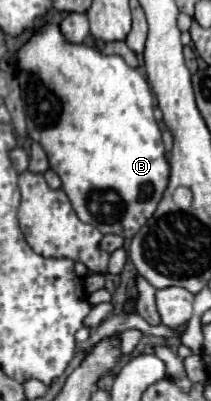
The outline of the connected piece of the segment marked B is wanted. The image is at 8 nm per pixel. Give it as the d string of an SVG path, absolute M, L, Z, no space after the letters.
M44 24L40 26L36 32L32 32L32 36L22 44L22 48L16 52L16 78L20 82L20 90L22 90L22 102L24 102L24 112L26 112L26 124L28 124L28 136L38 142L44 152L48 154L48 162L50 168L60 176L62 180L62 190L68 194L74 212L78 214L78 218L82 222L88 224L98 224L96 228L102 234L118 234L122 238L132 238L136 232L140 232L140 228L148 222L148 218L154 214L162 192L166 190L168 184L168 174L170 174L170 166L168 166L168 158L164 156L164 144L162 144L162 134L160 128L154 120L154 96L152 90L148 86L148 82L138 74L138 70L130 68L120 56L108 56L102 54L98 48L88 46L88 44L74 44L68 42L62 34L62 30L58 28L58 24Z

